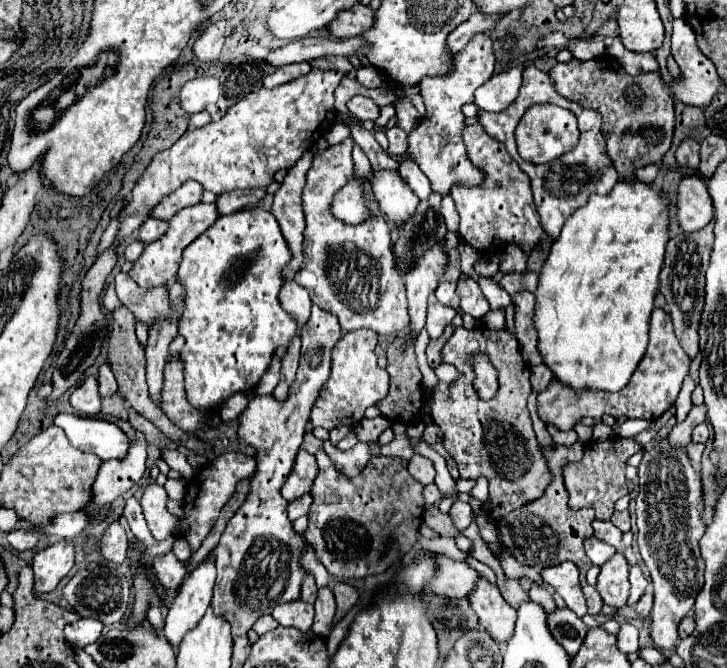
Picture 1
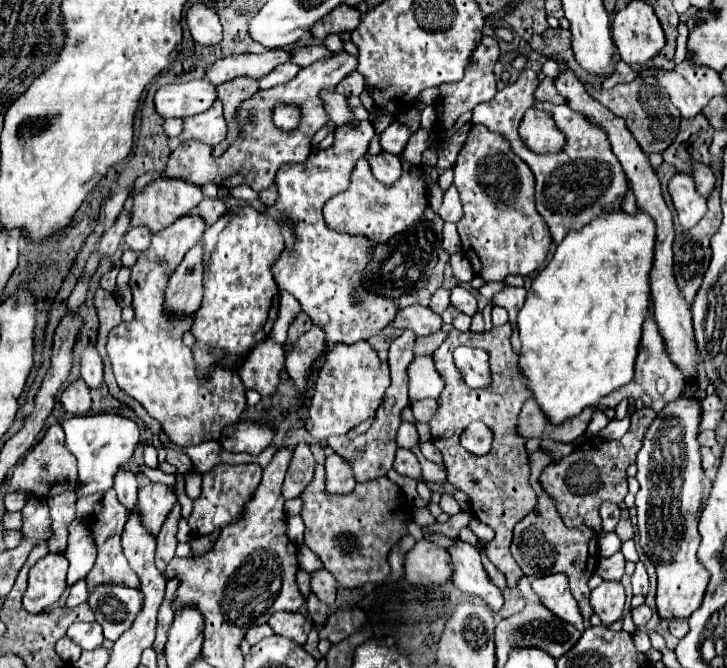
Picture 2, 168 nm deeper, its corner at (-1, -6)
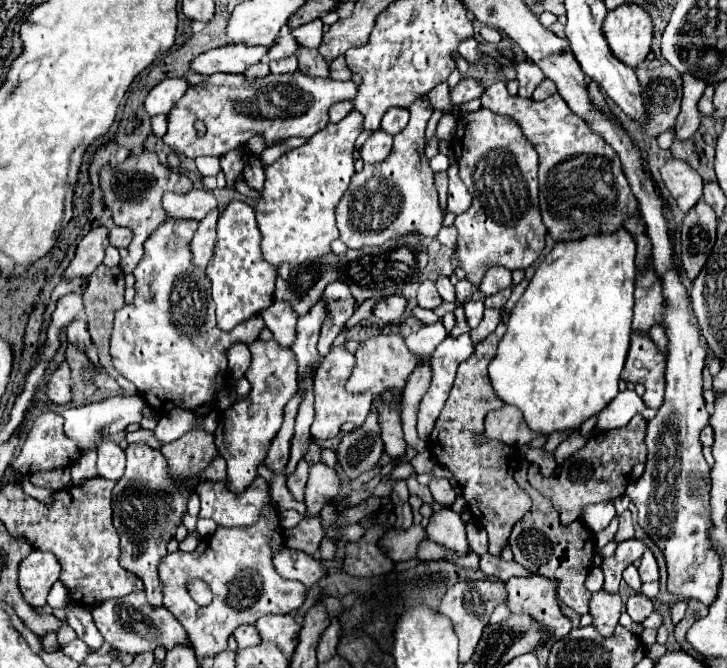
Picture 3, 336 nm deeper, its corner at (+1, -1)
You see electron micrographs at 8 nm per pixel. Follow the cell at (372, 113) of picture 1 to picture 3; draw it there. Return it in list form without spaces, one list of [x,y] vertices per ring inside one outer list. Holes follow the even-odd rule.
[[[296,70],[294,74],[268,74],[260,80],[246,80],[244,74],[214,74],[208,76],[204,84],[190,86],[182,100],[170,110],[168,116],[168,132],[164,134],[164,144],[168,144],[172,150],[184,154],[186,158],[198,158],[198,156],[224,156],[230,150],[236,150],[244,146],[252,136],[260,134],[266,142],[266,146],[286,140],[290,136],[302,136],[310,138],[318,130],[322,130],[328,124],[328,108],[336,104],[338,100],[352,100],[356,92],[356,84],[346,80],[346,82],[336,82],[330,78],[310,78]],[[196,122],[204,124],[204,134],[198,132]]]

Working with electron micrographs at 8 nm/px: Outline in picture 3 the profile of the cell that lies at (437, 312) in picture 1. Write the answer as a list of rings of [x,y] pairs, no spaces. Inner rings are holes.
[[[386,296],[386,298],[380,298],[374,308],[372,308],[372,314],[384,322],[398,322],[400,316],[406,312],[406,298],[404,296]]]

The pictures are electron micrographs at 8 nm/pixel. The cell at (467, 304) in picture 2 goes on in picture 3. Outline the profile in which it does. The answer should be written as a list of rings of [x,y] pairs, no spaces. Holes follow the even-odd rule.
[[[438,276],[436,278],[436,288],[438,288],[438,294],[442,296],[442,300],[446,300],[446,302],[454,302],[456,300],[456,292],[454,292],[454,284],[450,282],[450,278],[446,278],[446,276]]]

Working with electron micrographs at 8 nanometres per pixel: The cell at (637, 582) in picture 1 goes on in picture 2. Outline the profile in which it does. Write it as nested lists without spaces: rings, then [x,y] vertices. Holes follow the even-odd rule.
[[[642,561],[636,563],[636,571],[632,575],[632,591],[634,595],[646,595],[650,589],[650,583],[648,583],[648,573],[642,565]]]

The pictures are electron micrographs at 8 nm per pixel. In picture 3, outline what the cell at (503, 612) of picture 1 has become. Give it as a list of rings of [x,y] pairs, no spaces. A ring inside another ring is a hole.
[[[442,508],[440,512],[432,512],[426,532],[430,540],[456,550],[458,556],[468,554],[468,538],[466,538],[464,522],[460,514],[456,514],[454,510]]]

